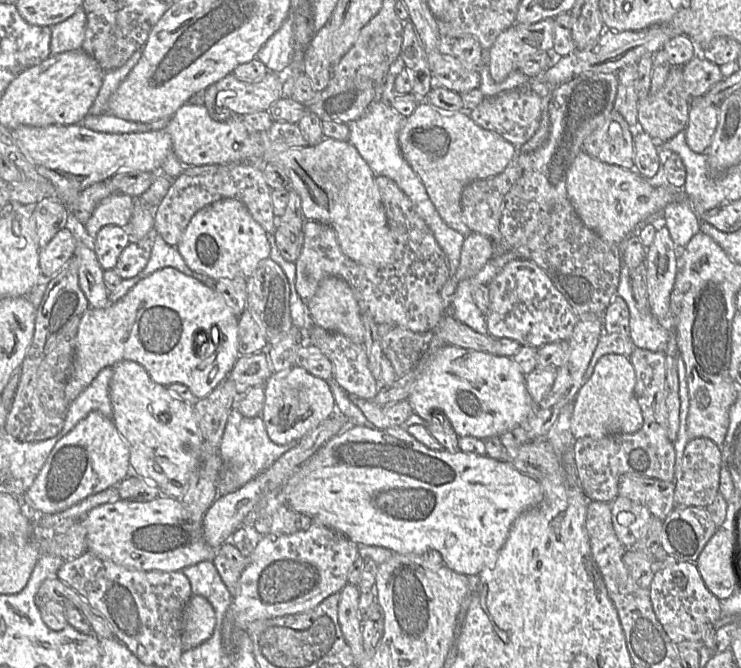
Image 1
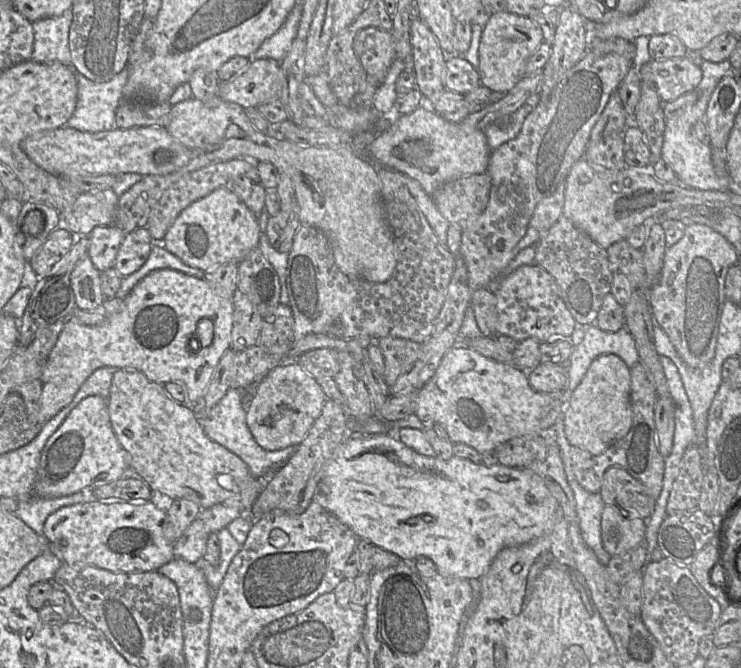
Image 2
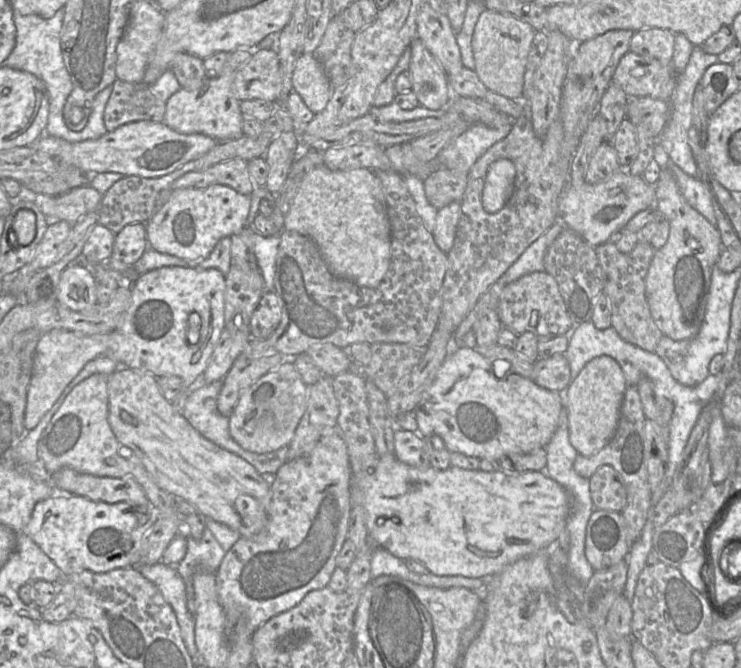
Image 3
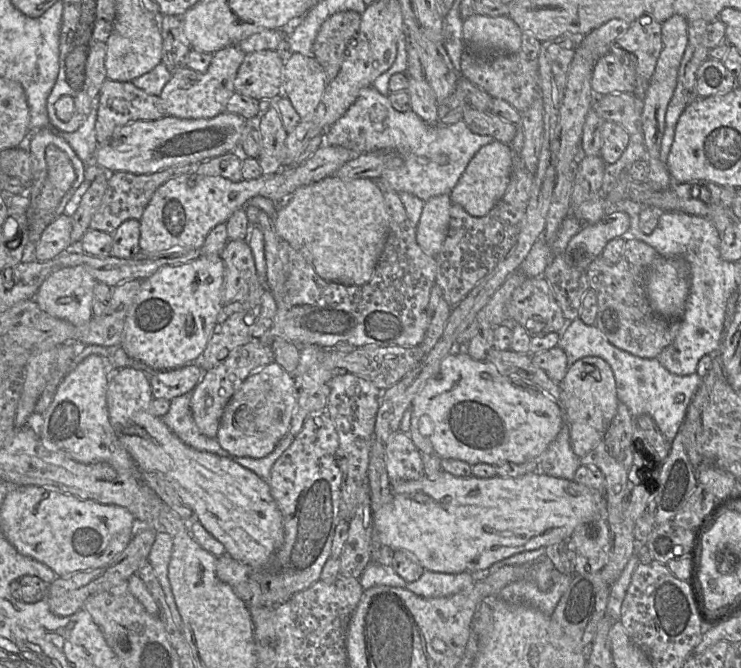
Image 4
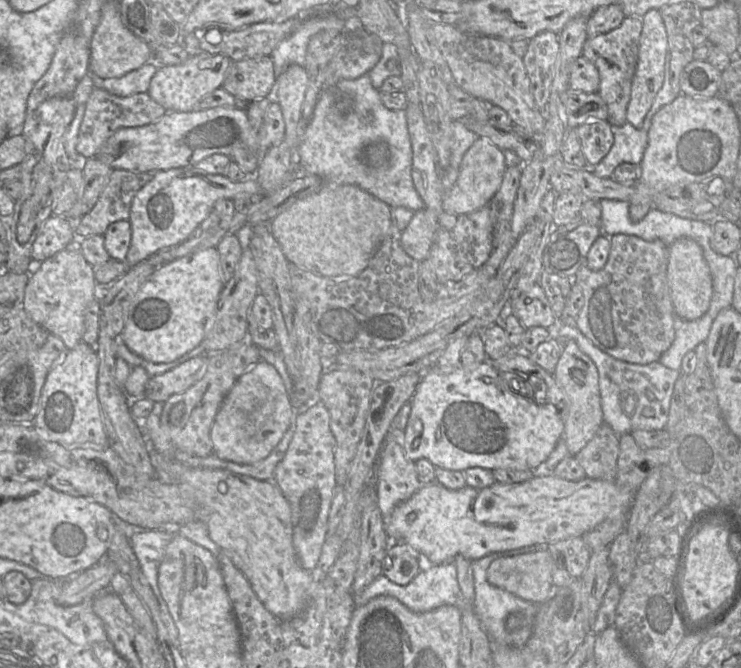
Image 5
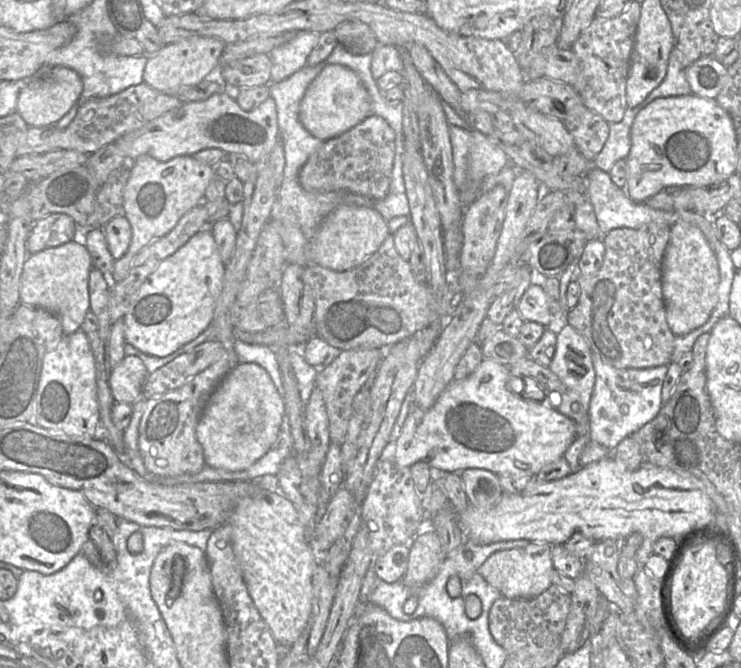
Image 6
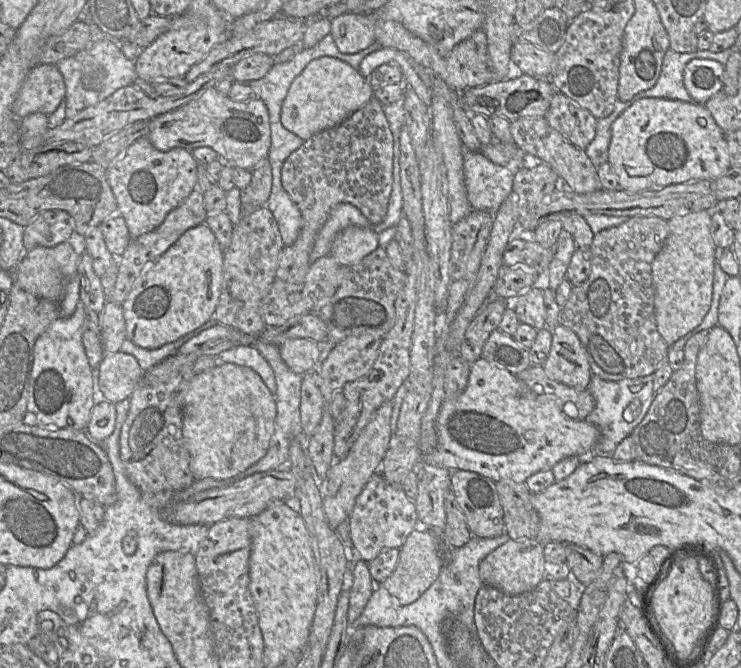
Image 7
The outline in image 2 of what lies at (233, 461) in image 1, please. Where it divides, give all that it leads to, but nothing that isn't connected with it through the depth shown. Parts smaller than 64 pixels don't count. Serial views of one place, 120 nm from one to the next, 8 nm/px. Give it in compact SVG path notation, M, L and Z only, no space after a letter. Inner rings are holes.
M230 388L225 396L213 407L209 416L199 421L206 436L237 455L246 463L252 475L263 479L270 475L294 453L296 447L268 451L263 449L254 439L246 422L246 407L242 403L242 390Z

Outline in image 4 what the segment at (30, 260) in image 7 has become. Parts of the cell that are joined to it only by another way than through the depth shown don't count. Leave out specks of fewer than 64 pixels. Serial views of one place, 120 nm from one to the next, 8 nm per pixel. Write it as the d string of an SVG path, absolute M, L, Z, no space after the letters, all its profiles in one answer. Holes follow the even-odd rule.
M81 266L60 269L51 274L39 287L34 301L49 315L82 326L93 317L93 295L96 279Z

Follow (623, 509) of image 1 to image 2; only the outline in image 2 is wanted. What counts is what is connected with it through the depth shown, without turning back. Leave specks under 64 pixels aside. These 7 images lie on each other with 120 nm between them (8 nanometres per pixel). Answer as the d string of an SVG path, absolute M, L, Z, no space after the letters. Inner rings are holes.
M605 505L602 511L602 546L611 556L643 543L645 537L646 519L634 509L628 509L628 517L624 517L621 510L616 505Z

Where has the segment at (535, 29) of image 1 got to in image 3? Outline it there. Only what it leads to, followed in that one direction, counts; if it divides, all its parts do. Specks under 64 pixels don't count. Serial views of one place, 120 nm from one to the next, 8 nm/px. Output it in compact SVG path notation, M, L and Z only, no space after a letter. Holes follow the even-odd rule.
M484 10L472 35L472 52L477 77L488 91L510 100L521 100L524 92L527 56L536 31L514 16Z

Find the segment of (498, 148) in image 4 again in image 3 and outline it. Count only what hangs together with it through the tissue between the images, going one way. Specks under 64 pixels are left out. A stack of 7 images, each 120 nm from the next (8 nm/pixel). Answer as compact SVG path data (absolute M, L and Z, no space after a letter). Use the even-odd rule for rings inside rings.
M508 159L492 163L487 171L481 195L484 210L495 213L503 208L513 188L515 167Z

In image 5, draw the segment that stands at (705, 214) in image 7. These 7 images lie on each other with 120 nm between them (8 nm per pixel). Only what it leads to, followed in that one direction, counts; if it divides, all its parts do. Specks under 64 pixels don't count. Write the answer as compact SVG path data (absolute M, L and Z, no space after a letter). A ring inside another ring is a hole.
M679 238L669 246L667 279L674 313L685 320L696 320L709 309L713 296L713 280L710 268L697 242Z

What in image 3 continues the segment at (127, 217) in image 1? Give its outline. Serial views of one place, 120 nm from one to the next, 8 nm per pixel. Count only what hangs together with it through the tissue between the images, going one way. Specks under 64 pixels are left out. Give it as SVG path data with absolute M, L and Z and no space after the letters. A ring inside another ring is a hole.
M23 186L19 198L33 202L51 221L66 221L71 226L89 212L97 212L103 195L91 186L81 186L63 195L34 193Z

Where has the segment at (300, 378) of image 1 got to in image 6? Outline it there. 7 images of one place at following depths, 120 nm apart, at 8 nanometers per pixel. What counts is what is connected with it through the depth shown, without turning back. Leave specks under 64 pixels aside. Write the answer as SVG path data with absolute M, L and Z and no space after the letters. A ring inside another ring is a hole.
M256 363L237 364L207 400L196 427L206 466L242 471L264 456L277 439L285 402L268 372Z

